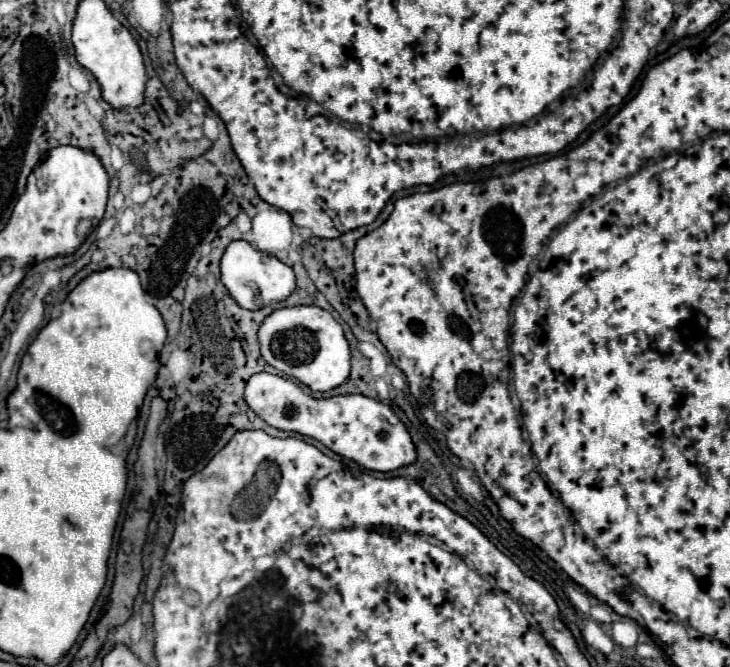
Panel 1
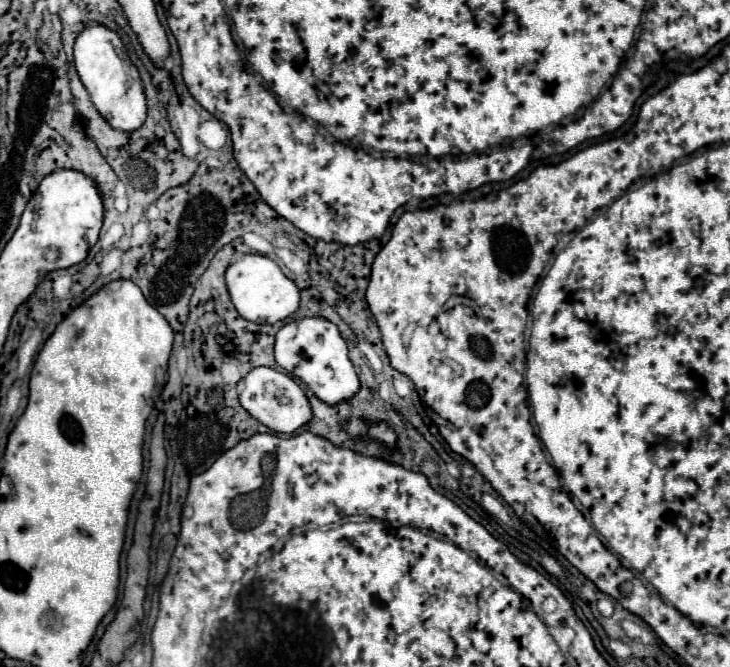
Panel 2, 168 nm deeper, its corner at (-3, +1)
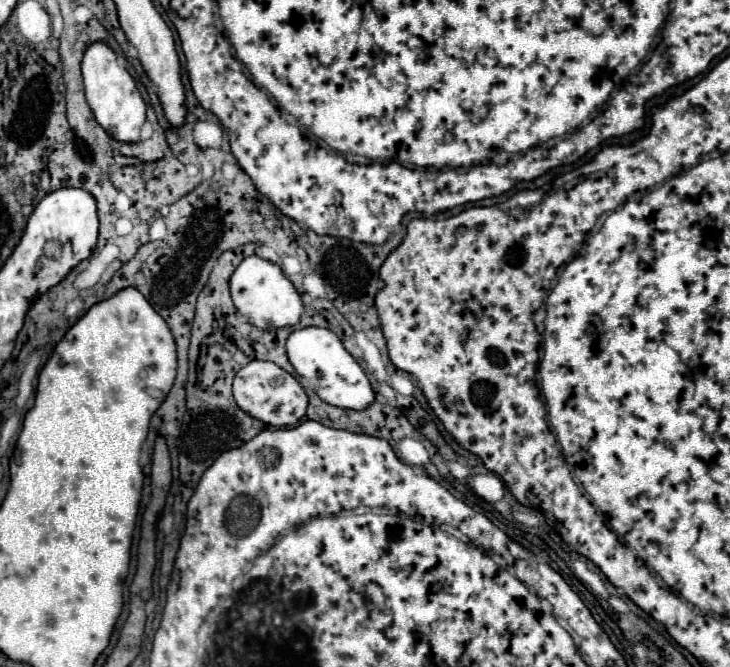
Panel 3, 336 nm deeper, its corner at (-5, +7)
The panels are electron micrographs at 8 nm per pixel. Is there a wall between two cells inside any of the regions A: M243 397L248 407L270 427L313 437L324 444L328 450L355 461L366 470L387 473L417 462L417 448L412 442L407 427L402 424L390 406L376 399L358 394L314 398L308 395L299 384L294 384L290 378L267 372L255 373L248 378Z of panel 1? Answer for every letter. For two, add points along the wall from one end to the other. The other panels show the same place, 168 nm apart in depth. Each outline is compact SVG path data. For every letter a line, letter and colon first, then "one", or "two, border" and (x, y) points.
A: one

